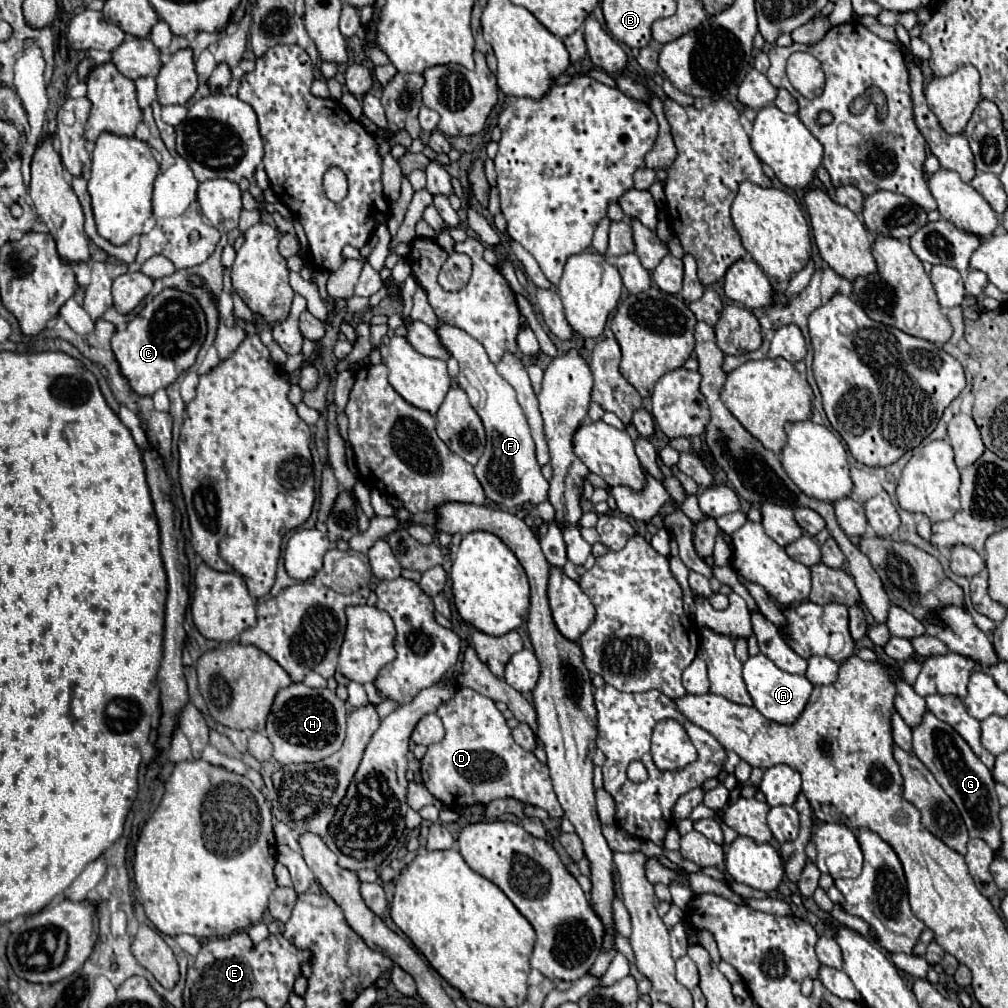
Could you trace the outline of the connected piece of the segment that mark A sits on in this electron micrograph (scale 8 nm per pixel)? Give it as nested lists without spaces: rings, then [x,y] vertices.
[[[759,653],[755,657],[749,657],[743,663],[743,679],[745,679],[747,691],[749,691],[751,699],[753,699],[755,709],[763,717],[767,717],[769,721],[773,721],[777,725],[793,725],[801,717],[803,709],[807,707],[809,695],[813,691],[813,685],[809,683],[809,679],[805,675],[791,675],[791,673],[781,671],[763,653]]]

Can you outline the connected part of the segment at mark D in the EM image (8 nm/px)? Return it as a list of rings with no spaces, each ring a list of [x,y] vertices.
[[[461,687],[449,703],[437,709],[437,715],[445,725],[445,737],[427,749],[421,759],[421,777],[423,785],[443,805],[465,809],[471,805],[489,805],[495,799],[517,799],[545,809],[551,819],[563,817],[547,765],[541,765],[535,755],[513,741],[505,717],[489,697]]]

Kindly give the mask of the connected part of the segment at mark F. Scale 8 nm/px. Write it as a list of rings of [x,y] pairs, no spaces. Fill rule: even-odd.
[[[439,319],[435,333],[439,337],[439,343],[449,351],[449,355],[459,361],[459,385],[469,395],[469,401],[479,413],[487,431],[485,453],[475,465],[475,475],[483,485],[485,495],[507,509],[523,507],[525,503],[543,503],[547,499],[549,483],[541,475],[541,465],[535,459],[535,443],[529,433],[527,417],[523,415],[523,409],[517,403],[513,387],[497,373],[483,345],[469,333],[449,325],[443,319]]]

